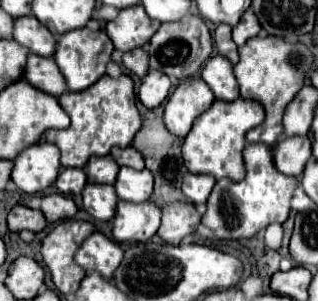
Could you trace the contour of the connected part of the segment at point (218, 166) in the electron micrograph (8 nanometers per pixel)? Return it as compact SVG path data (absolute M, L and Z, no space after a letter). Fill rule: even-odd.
M238 98L234 102L216 100L198 120L194 122L190 134L182 144L182 158L192 174L212 174L216 180L228 176L232 180L242 180L246 168L242 160L242 150L246 146L246 132L264 120L264 108L256 100Z

